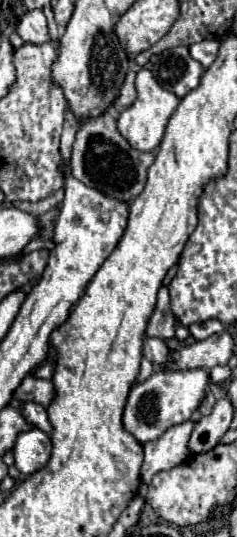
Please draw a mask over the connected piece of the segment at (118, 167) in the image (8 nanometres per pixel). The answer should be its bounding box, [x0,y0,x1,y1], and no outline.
[72,112,154,202]

